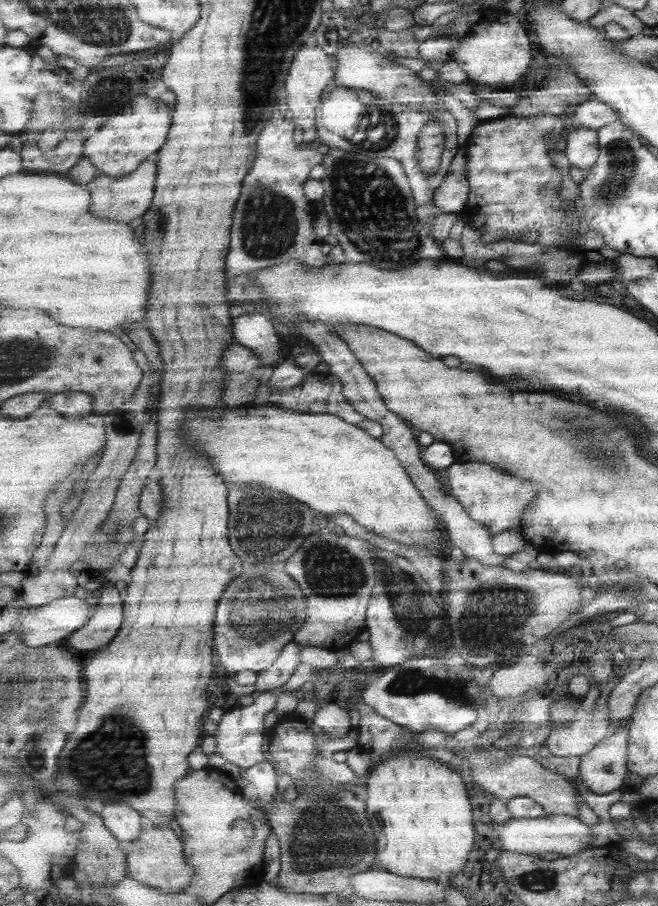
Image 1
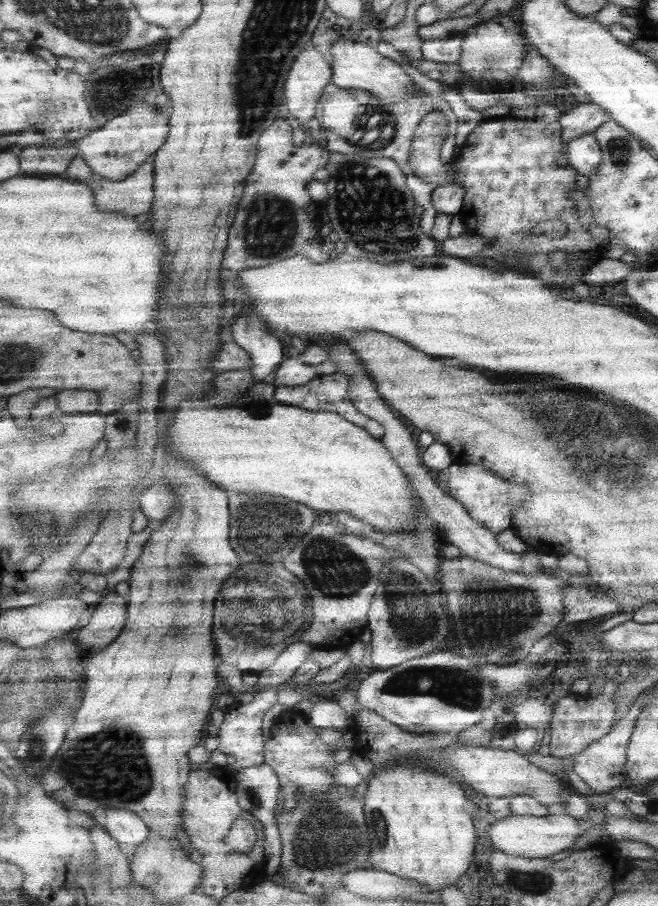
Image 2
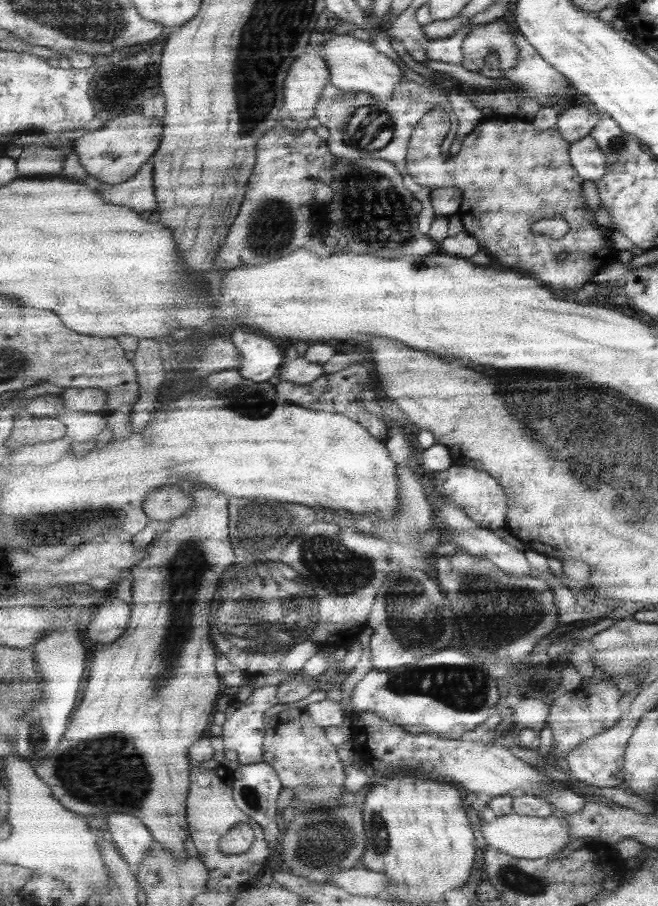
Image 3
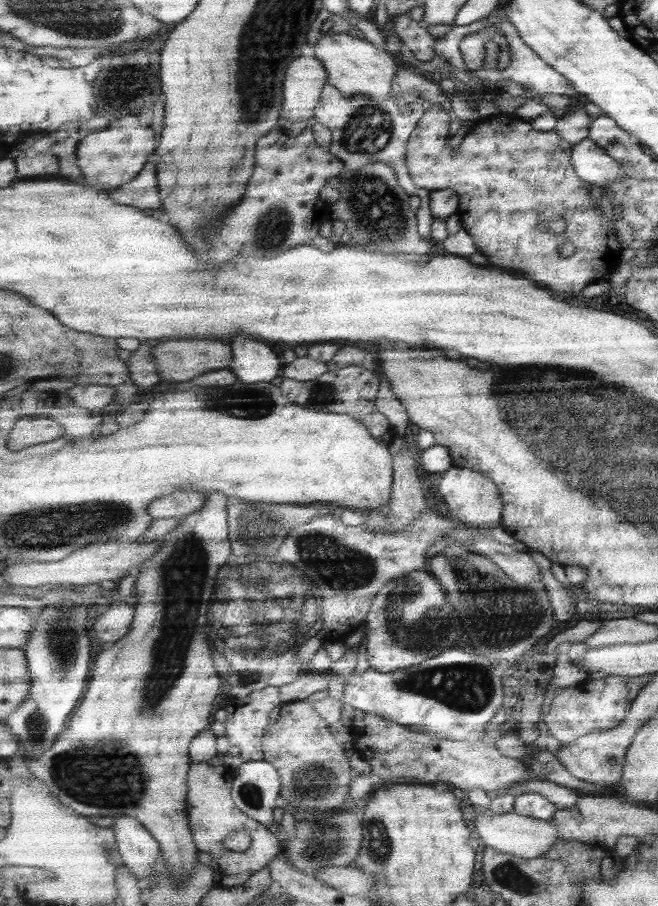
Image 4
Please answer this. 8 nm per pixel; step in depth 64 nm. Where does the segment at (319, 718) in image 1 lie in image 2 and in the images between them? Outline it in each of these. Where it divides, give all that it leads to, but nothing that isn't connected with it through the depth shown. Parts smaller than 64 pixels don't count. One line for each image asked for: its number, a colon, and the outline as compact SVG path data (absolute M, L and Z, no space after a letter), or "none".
2: M331 698L313 702L309 718L311 718L311 726L315 726L317 730L335 728L335 730L343 732L347 728L353 728L353 722L347 718L345 710L337 704L337 700L331 700Z

